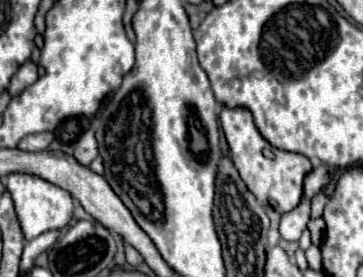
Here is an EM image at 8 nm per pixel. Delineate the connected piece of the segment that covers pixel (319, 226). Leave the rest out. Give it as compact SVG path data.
M318 218L318 220L310 220L310 222L308 222L308 230L310 230L310 234L312 234L312 242L318 244L318 246L320 246L320 238L322 238L324 228L326 228L326 224L324 224L322 218Z

